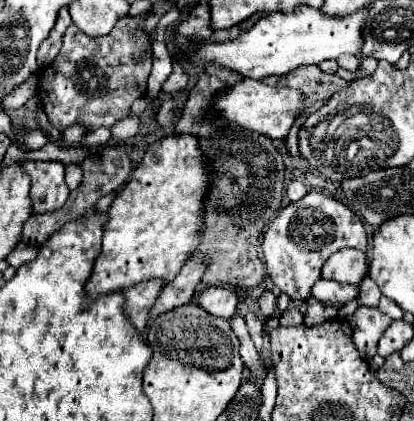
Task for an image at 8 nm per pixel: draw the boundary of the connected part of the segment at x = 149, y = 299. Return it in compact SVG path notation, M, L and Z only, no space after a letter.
M149 279L143 281L135 287L129 287L123 291L125 295L125 311L131 317L131 321L135 323L135 327L145 333L147 329L147 321L149 321L149 313L155 305L155 299L159 297L163 289L163 281L161 279Z

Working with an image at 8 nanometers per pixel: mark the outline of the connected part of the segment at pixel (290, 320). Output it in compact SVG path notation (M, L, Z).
M287 309L285 313L281 313L279 323L281 323L283 327L289 327L289 325L299 325L299 323L303 323L303 315L299 313L299 309Z

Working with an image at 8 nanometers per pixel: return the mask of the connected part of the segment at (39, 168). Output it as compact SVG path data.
M27 161L25 171L31 175L31 201L33 213L55 211L63 207L69 197L65 185L65 169L59 161Z

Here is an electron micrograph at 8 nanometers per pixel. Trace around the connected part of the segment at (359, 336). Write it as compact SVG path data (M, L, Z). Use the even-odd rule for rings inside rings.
M361 305L349 319L353 329L353 343L357 351L371 359L377 353L377 341L383 335L383 331L391 325L391 317L381 313L377 307L365 307Z

